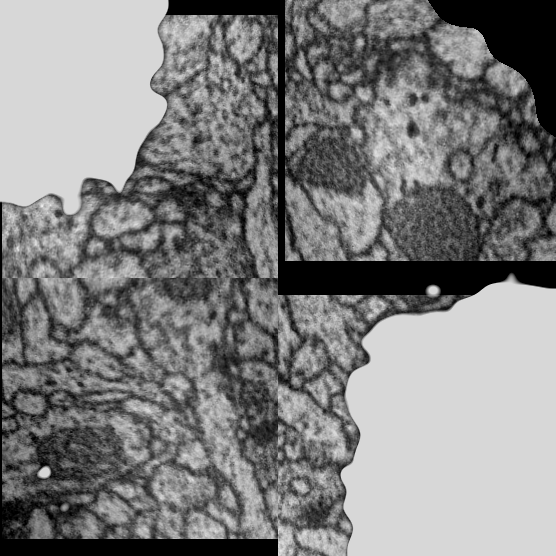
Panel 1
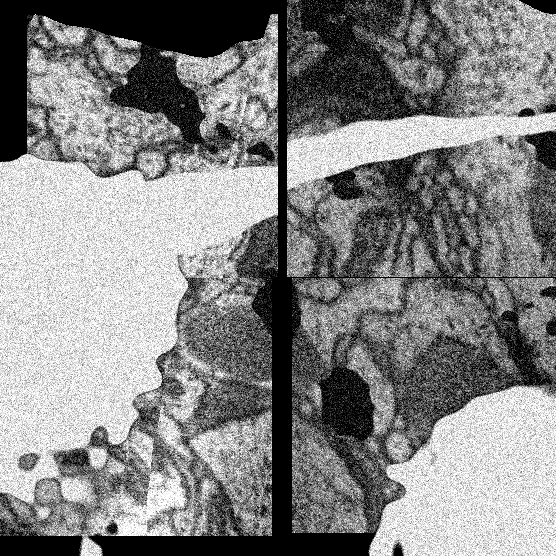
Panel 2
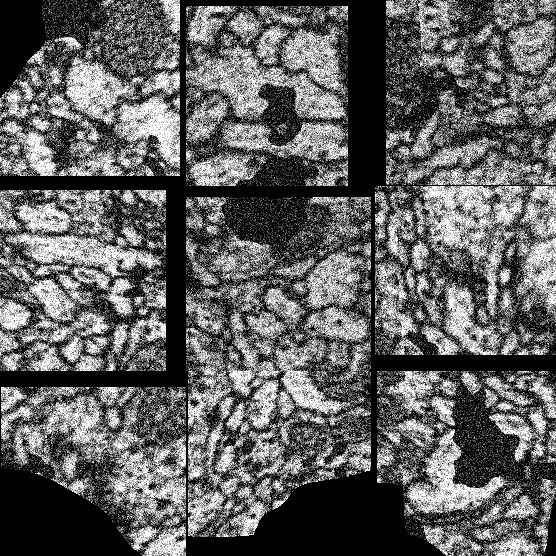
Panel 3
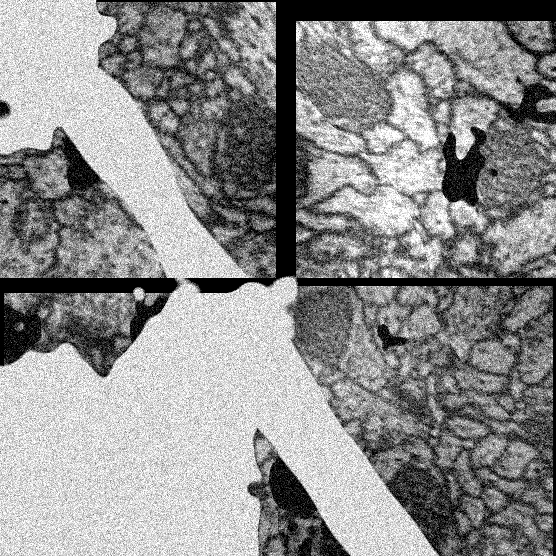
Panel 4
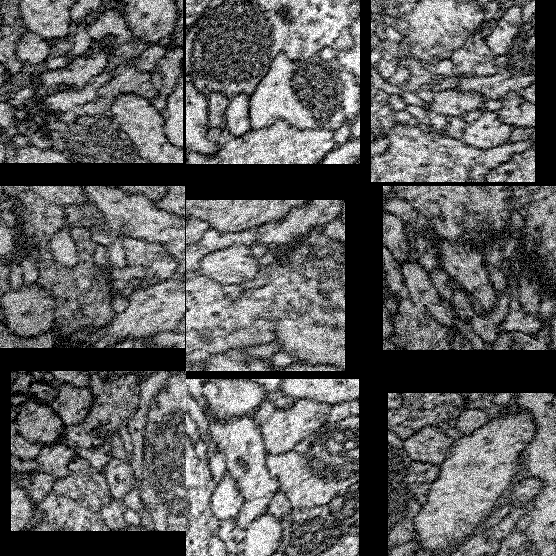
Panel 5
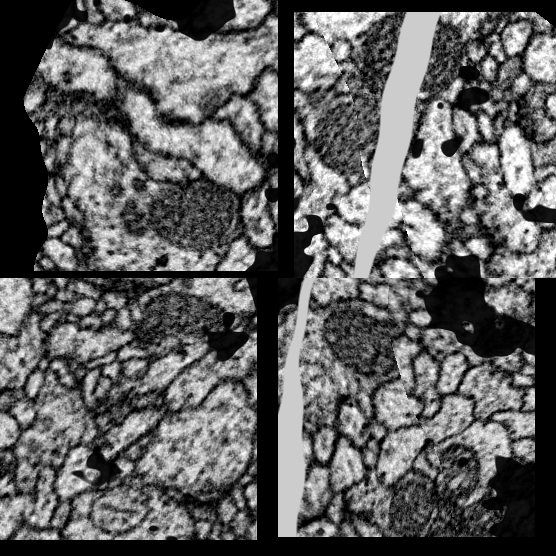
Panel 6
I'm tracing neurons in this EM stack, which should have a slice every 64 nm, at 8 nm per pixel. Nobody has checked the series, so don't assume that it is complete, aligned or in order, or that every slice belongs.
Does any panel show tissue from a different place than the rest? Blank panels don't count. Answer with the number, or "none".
2

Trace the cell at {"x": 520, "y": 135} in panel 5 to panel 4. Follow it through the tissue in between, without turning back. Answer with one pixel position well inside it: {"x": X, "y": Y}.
{"x": 15, "y": 173}

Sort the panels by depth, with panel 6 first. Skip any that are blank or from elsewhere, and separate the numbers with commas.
6, 4, 3, 1, 5

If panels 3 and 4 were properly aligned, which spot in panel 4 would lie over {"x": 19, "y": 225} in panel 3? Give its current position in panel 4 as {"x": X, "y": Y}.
{"x": 522, "y": 368}

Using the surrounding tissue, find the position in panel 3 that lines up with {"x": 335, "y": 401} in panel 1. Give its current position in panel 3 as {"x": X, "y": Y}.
{"x": 175, "y": 83}

